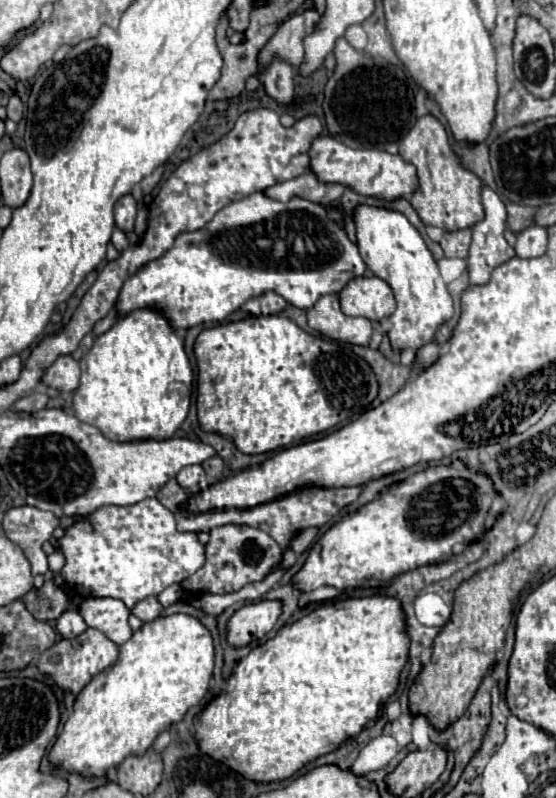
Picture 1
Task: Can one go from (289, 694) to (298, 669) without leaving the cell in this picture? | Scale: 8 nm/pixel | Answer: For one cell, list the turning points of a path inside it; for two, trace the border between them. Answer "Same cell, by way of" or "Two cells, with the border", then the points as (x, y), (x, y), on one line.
Same cell, by way of (287, 679)

